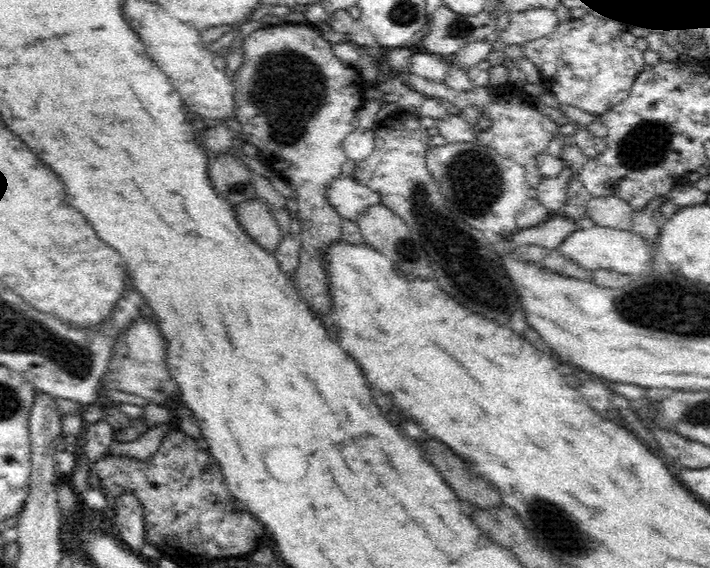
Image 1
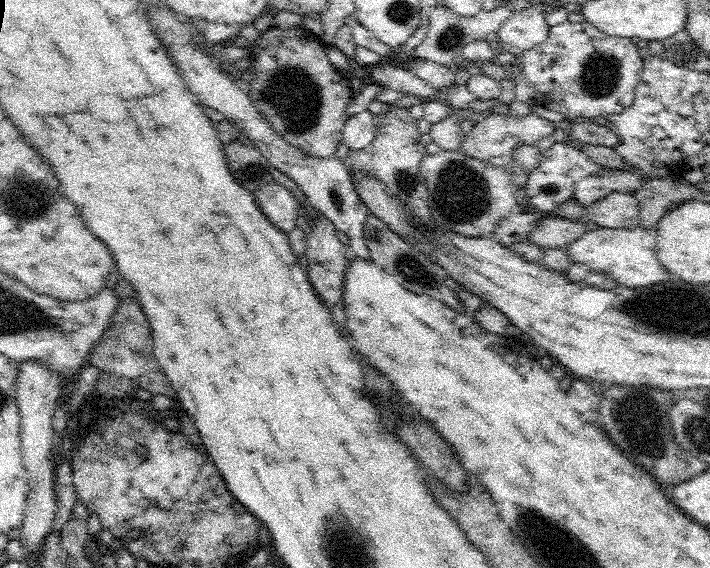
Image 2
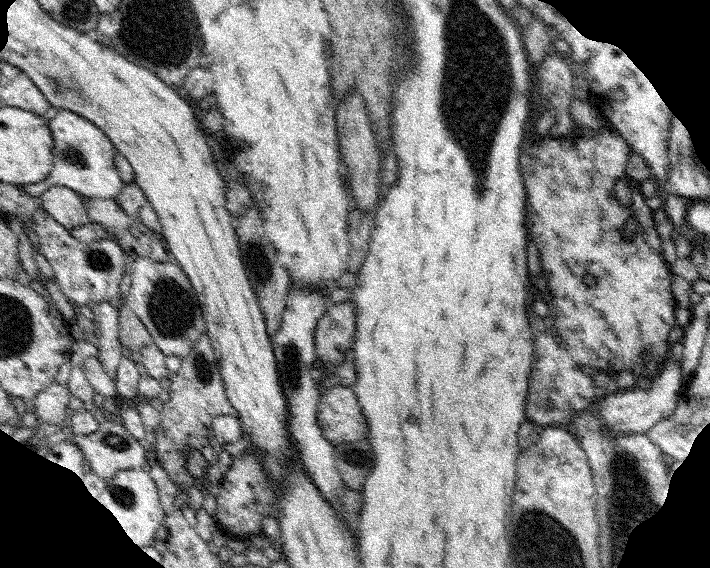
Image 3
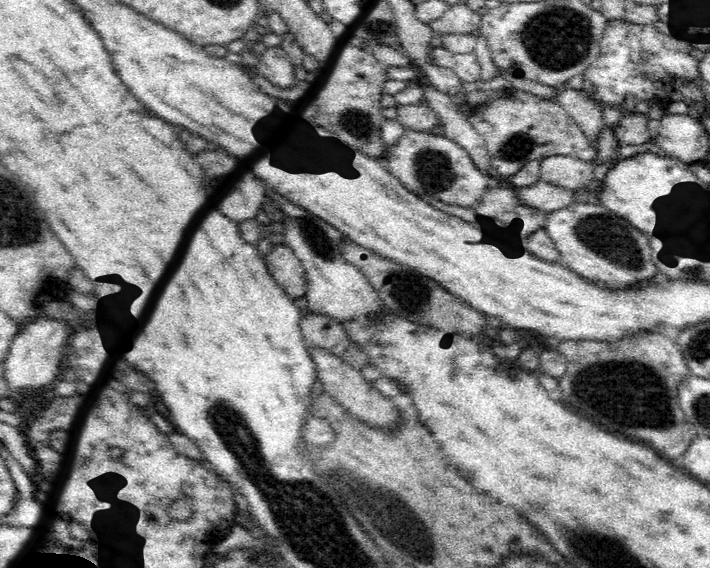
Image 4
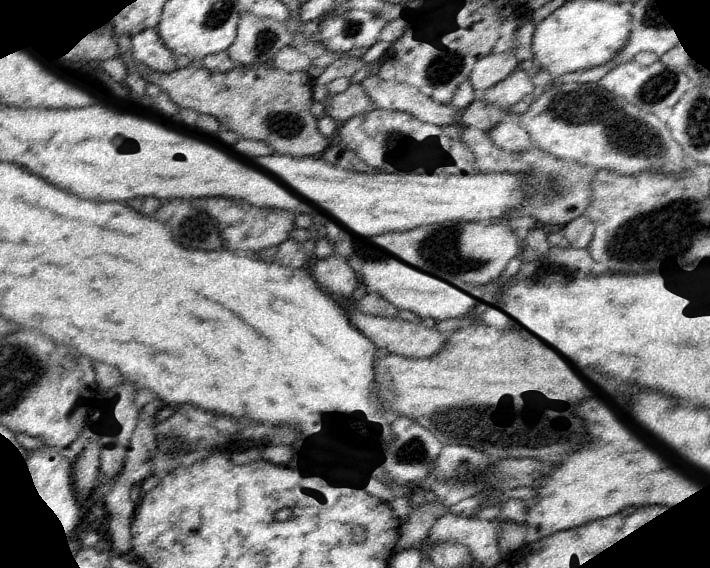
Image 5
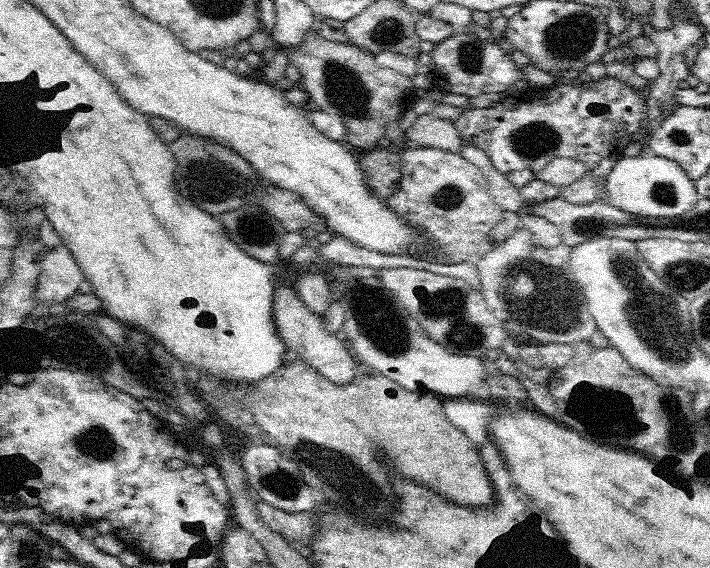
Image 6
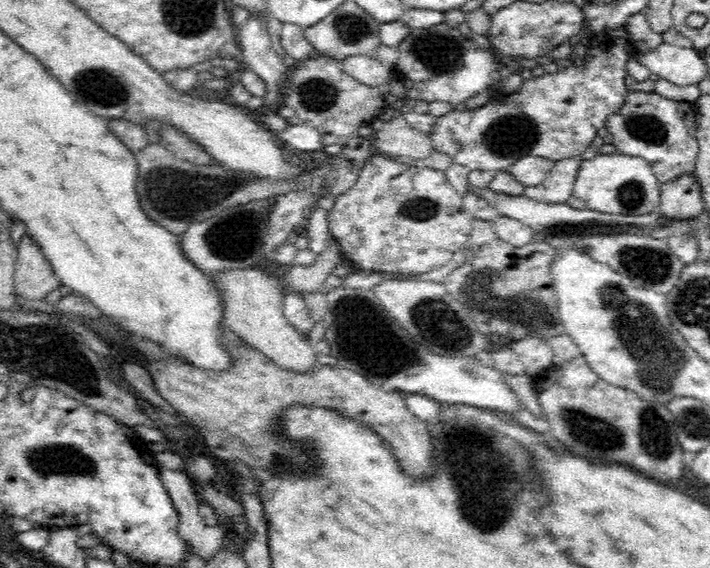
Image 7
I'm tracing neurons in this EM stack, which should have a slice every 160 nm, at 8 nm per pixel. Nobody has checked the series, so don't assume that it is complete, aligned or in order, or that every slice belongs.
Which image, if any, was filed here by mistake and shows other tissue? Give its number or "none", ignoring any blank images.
none

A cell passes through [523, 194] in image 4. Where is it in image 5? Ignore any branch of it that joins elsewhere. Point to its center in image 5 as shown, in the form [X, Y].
[509, 91]

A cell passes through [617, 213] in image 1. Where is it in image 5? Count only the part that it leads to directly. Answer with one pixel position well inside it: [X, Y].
[490, 70]

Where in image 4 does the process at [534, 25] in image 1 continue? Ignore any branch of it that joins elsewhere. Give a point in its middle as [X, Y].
[460, 20]

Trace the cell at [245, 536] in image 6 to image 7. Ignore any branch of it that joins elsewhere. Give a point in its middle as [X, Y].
[205, 541]

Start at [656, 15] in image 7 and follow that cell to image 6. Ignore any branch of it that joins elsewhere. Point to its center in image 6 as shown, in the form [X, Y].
[672, 44]

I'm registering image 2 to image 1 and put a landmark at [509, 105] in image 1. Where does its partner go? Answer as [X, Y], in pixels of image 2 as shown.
[501, 111]

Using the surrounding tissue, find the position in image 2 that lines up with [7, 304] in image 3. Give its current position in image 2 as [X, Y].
[609, 92]

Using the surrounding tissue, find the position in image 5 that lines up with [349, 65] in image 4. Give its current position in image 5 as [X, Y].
[266, 88]

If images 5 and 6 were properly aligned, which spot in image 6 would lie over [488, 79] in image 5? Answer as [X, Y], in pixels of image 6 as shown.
[560, 179]

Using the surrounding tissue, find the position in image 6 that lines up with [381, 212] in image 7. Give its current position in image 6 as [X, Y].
[409, 207]

